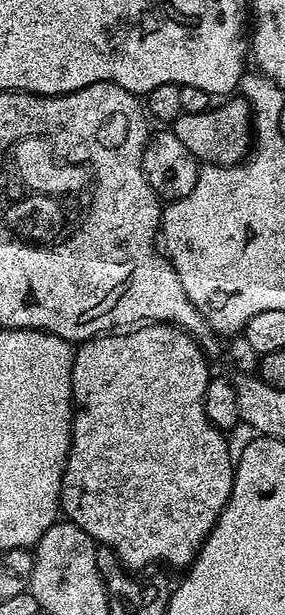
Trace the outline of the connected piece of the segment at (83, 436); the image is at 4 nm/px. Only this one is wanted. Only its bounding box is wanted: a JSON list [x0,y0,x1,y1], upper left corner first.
[60,323,235,572]

